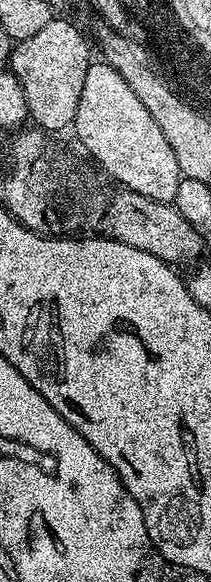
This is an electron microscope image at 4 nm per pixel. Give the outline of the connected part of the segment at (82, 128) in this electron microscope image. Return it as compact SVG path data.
M93 62L85 74L81 102L77 102L74 132L84 150L115 179L112 181L116 185L157 202L169 204L174 201L181 173L169 141L161 134L161 126L153 122L149 110L145 110L141 98L133 94L129 82L106 62Z

